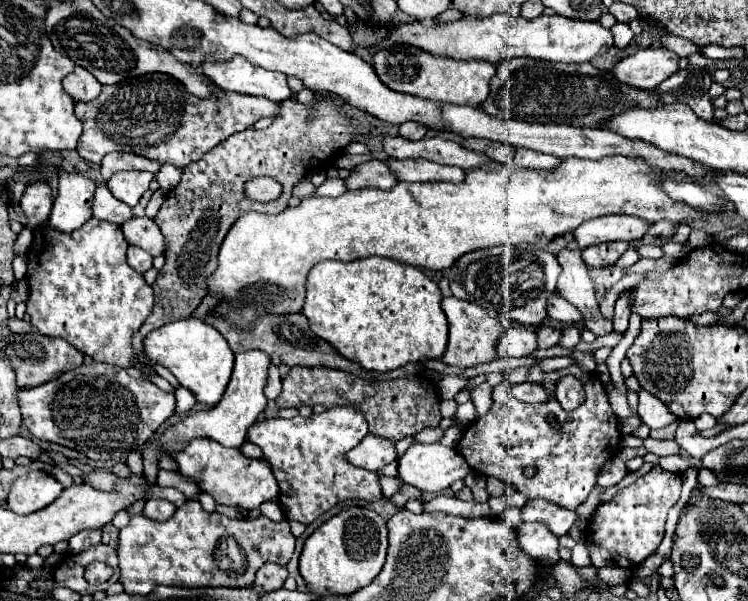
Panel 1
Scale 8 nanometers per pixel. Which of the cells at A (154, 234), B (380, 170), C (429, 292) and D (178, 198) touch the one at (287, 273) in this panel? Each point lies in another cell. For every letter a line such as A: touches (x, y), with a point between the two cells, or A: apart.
A: apart
B: touches (373, 187)
C: touches (351, 261)
D: touches (228, 232)

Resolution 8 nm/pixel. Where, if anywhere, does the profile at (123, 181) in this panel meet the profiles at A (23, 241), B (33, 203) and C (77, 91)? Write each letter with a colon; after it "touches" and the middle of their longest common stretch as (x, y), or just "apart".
A: apart
B: apart
C: apart

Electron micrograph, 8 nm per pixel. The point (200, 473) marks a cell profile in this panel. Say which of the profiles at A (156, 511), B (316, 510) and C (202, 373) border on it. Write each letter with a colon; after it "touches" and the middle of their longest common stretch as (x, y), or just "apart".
A: apart
B: touches (274, 475)
C: apart

